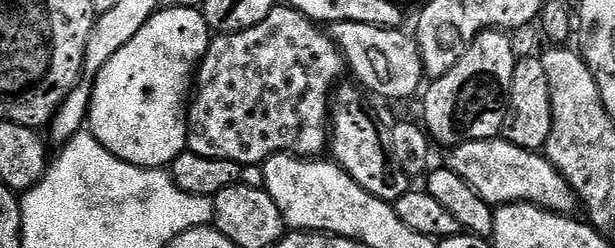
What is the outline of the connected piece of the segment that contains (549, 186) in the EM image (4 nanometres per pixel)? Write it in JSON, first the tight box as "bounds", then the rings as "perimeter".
{"bounds":[446,139,578,214],"perimeter":[[[503,139],[471,141],[455,146],[446,161],[447,168],[454,170],[459,177],[466,179],[482,200],[493,207],[527,203],[549,213],[571,214],[578,202],[566,179],[556,170],[547,156],[531,149],[523,149]]]}

